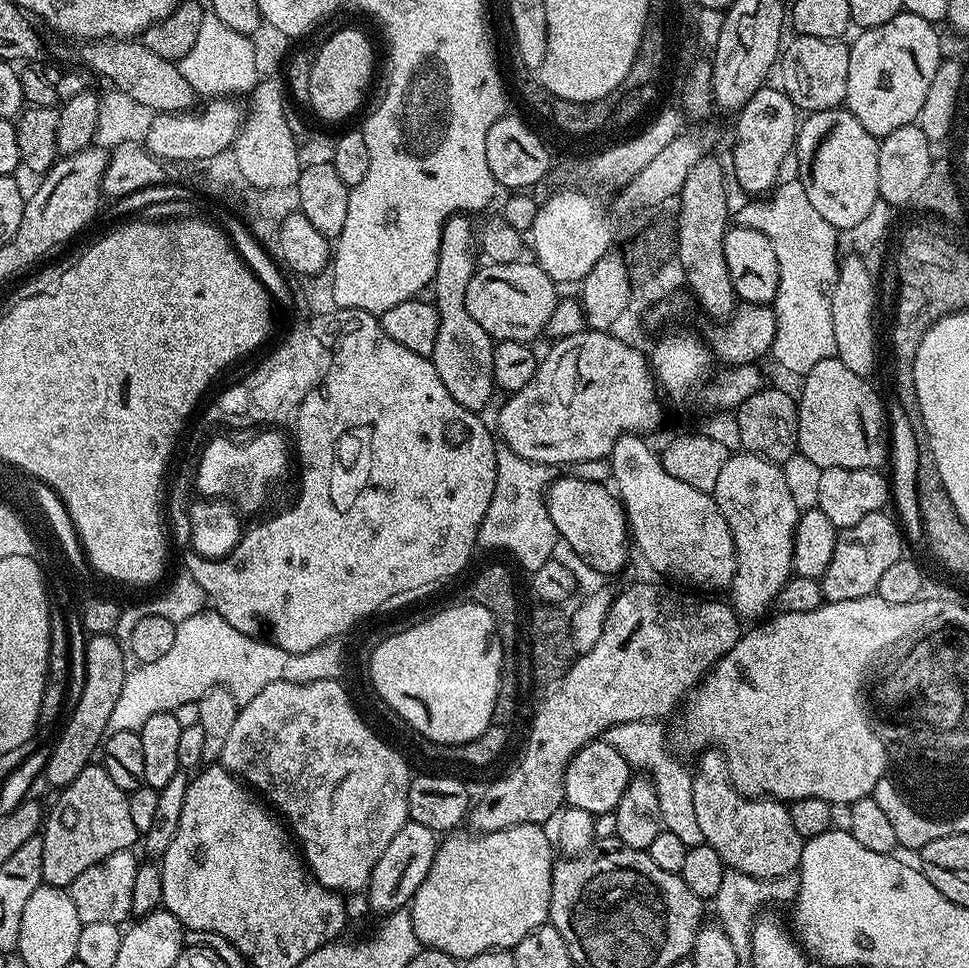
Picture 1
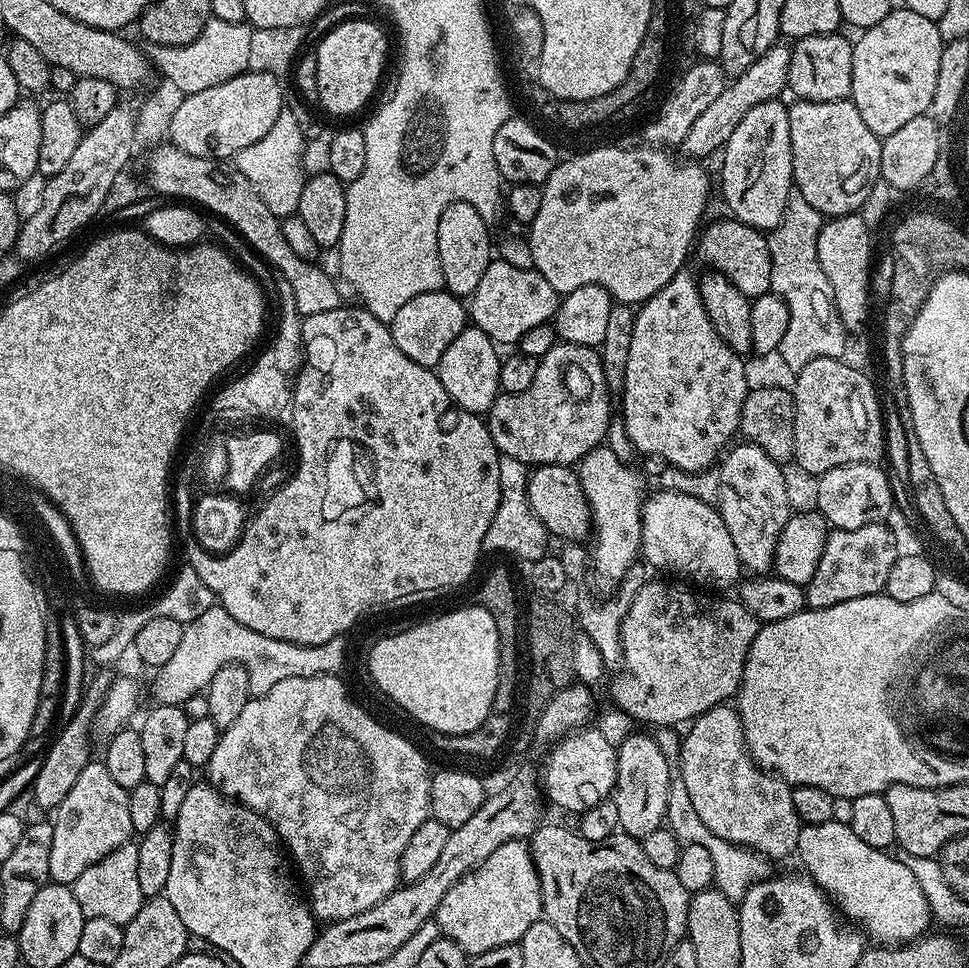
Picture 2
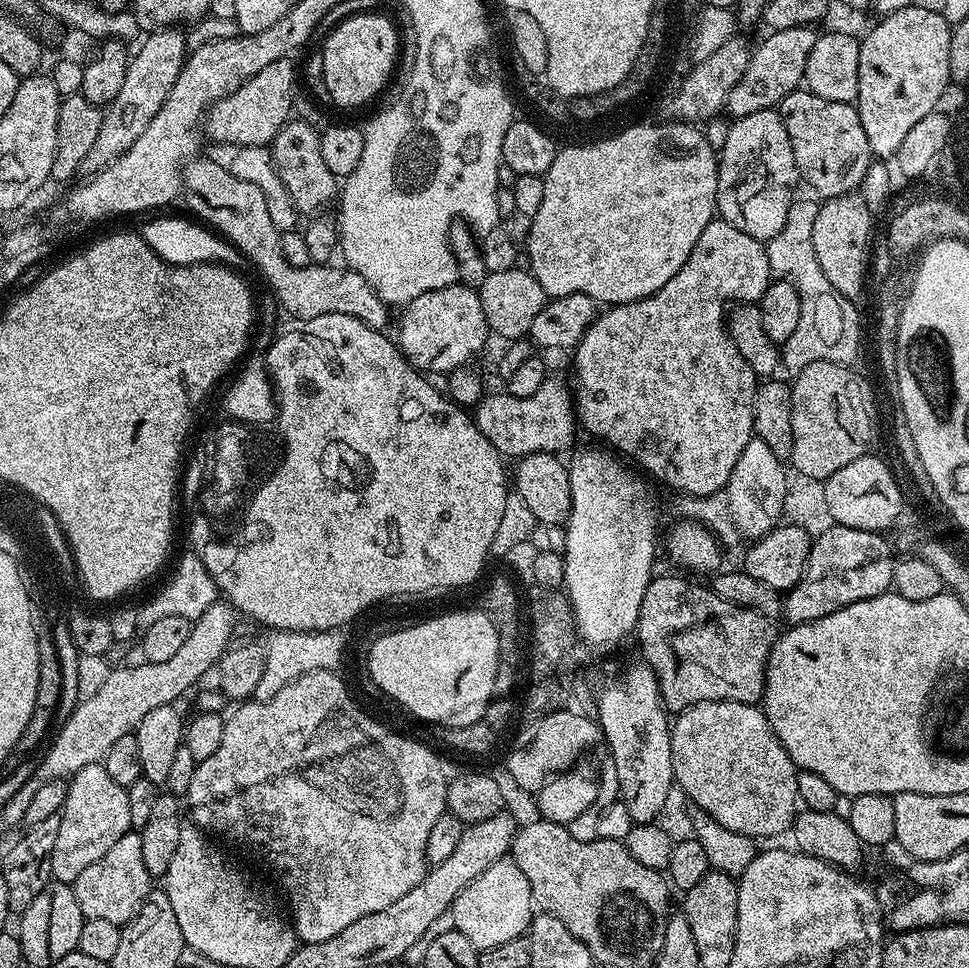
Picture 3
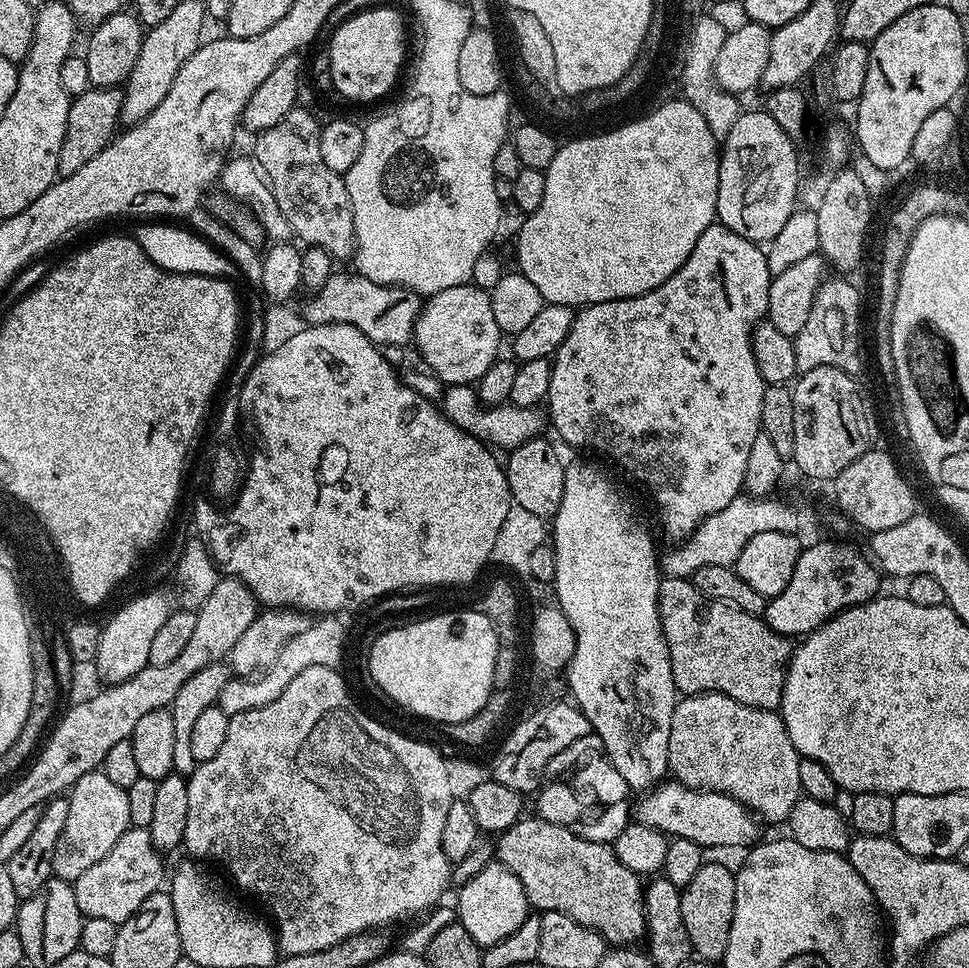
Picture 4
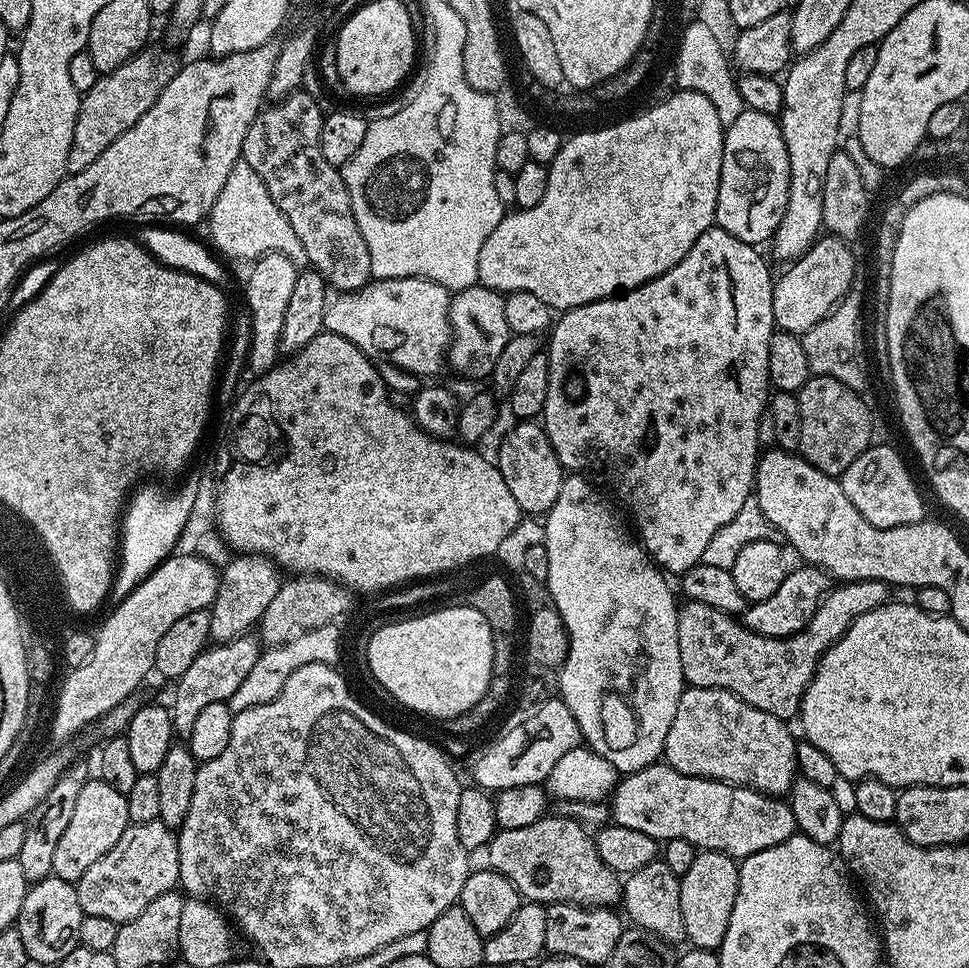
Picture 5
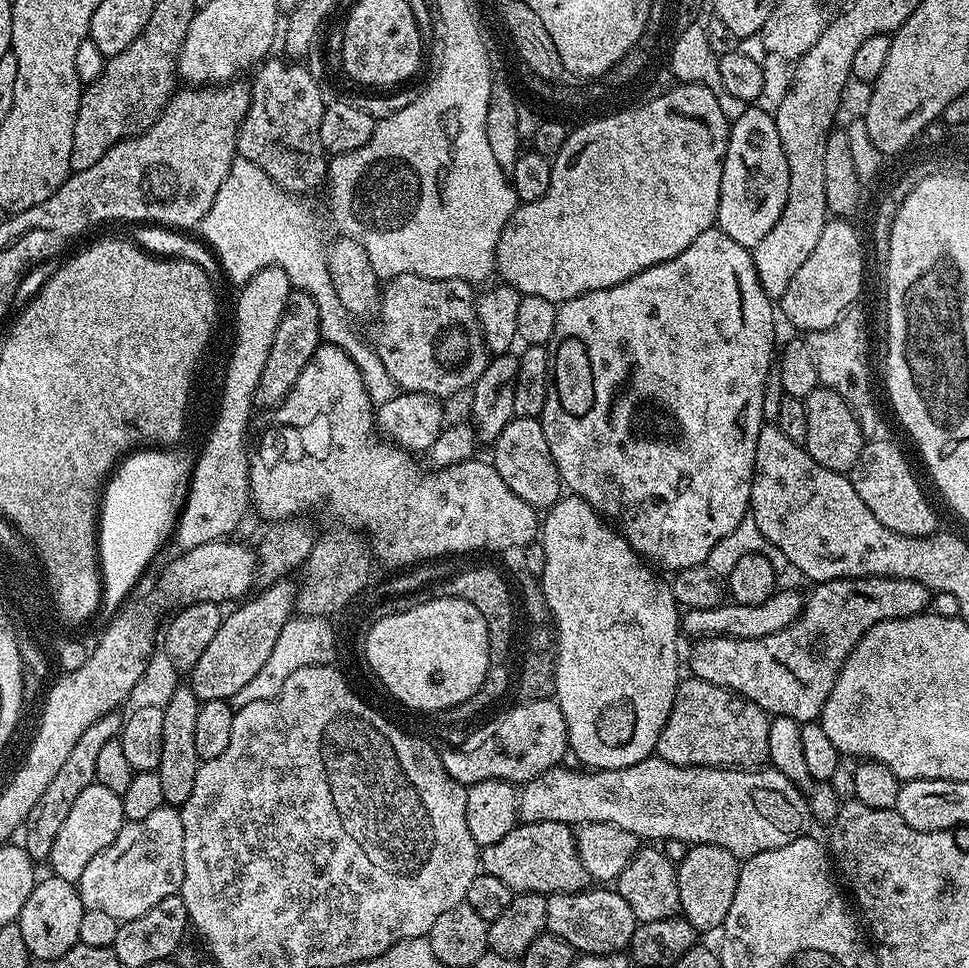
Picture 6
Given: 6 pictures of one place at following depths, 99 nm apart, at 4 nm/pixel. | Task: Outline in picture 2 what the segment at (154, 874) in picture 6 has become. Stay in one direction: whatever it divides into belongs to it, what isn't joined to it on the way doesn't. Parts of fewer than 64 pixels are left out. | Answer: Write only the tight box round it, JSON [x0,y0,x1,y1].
[70,842,145,926]

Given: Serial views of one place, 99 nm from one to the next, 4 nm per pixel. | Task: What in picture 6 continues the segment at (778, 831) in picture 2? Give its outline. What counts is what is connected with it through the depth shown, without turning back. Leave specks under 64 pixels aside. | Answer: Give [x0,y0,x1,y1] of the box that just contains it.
[655,678,769,770]

